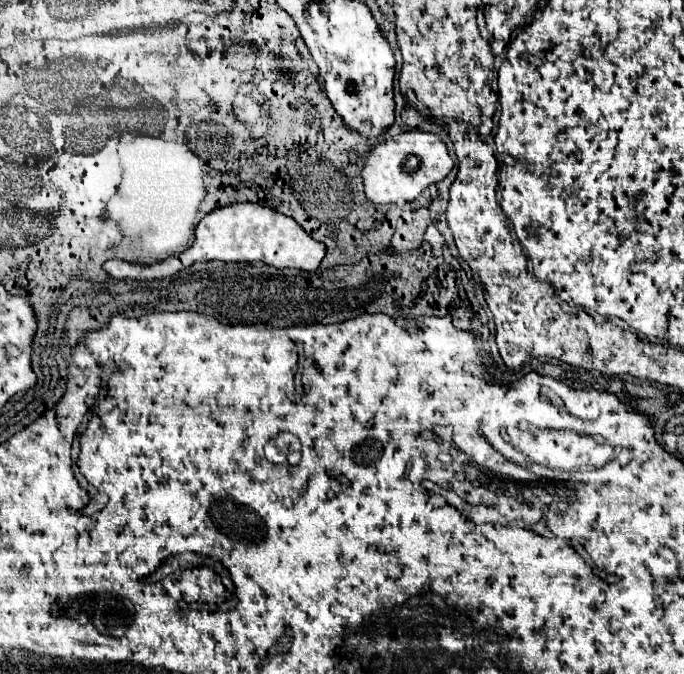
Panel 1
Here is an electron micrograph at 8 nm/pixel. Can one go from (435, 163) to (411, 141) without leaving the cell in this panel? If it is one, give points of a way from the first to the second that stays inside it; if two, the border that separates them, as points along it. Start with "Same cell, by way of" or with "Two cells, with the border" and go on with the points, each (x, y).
Same cell, by way of (424, 148)

